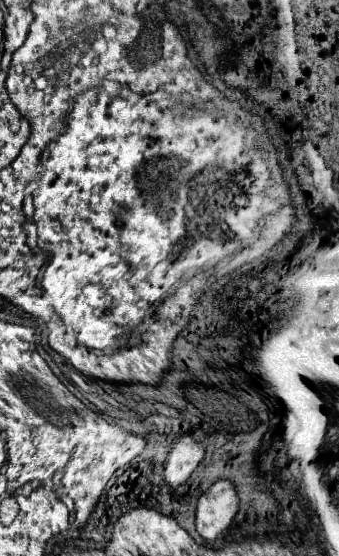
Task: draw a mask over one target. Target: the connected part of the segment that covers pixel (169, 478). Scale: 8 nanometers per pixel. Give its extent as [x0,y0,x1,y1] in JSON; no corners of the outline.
[164,435,204,487]

